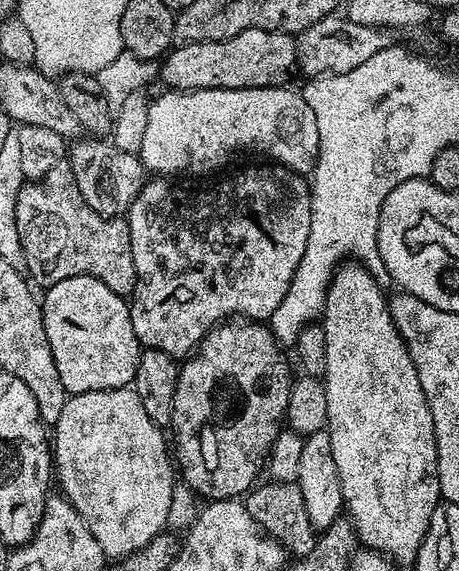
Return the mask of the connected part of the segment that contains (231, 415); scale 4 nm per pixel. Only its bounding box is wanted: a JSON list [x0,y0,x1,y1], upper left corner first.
[171,320,291,500]

